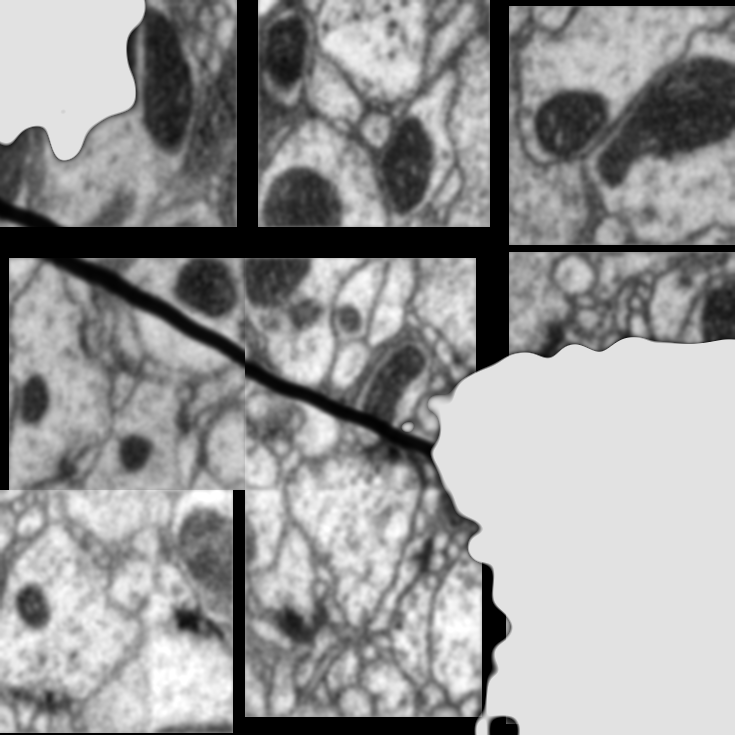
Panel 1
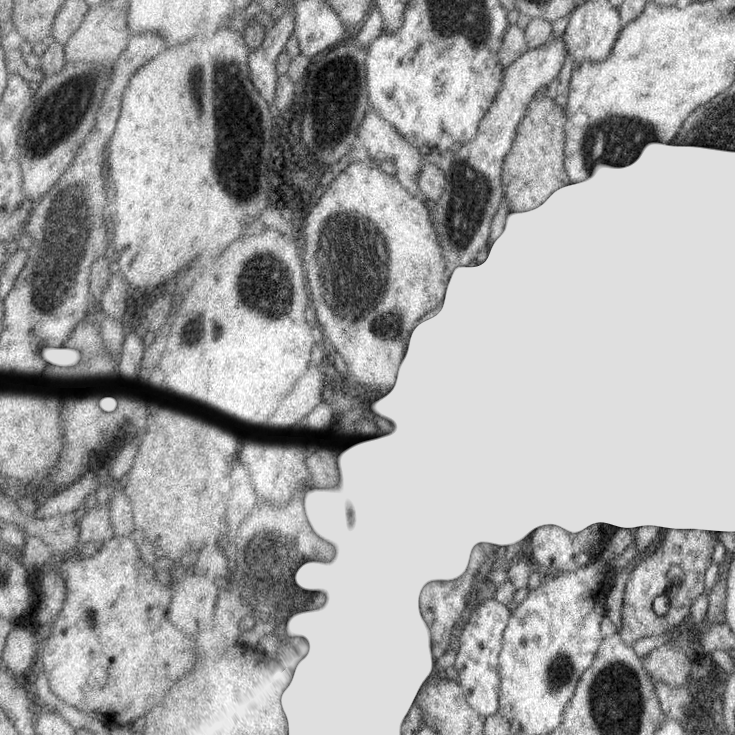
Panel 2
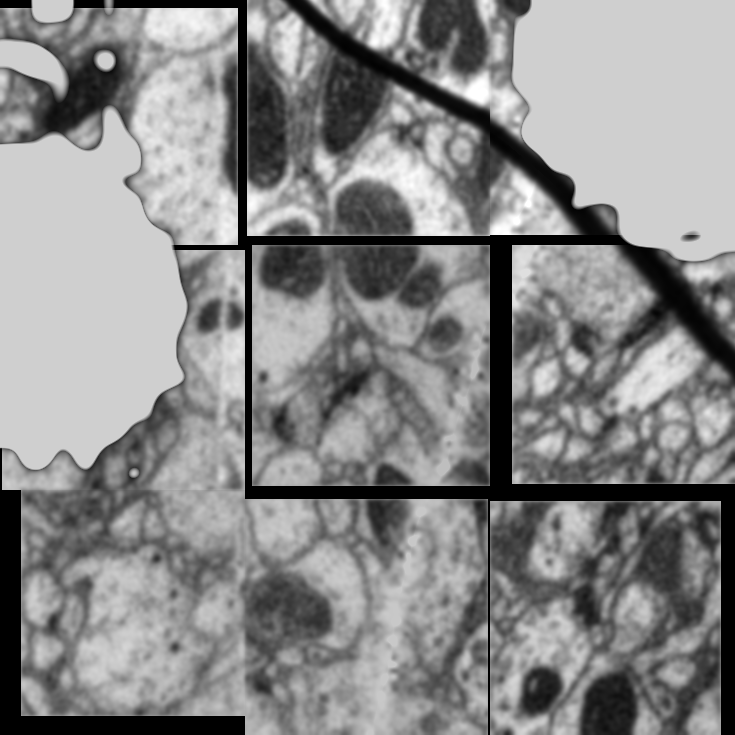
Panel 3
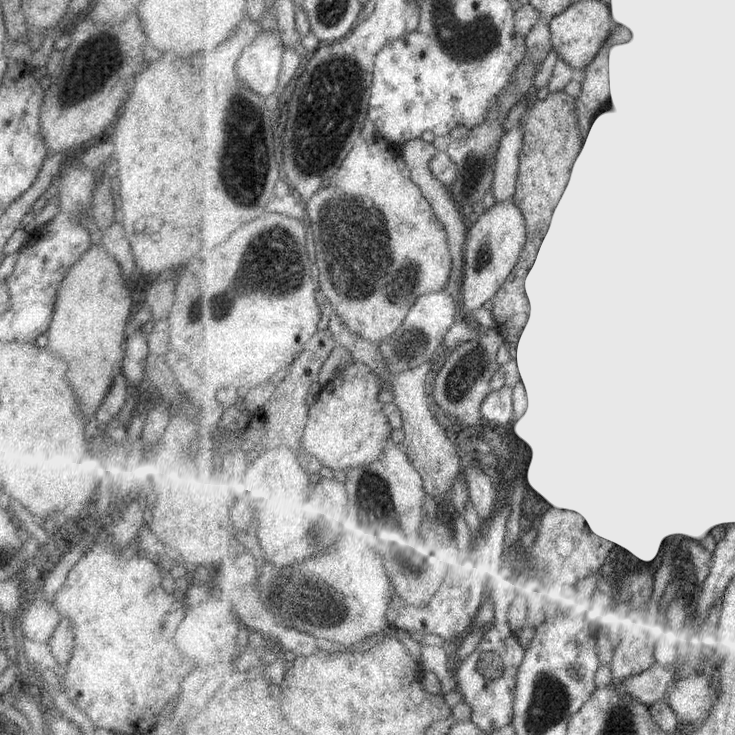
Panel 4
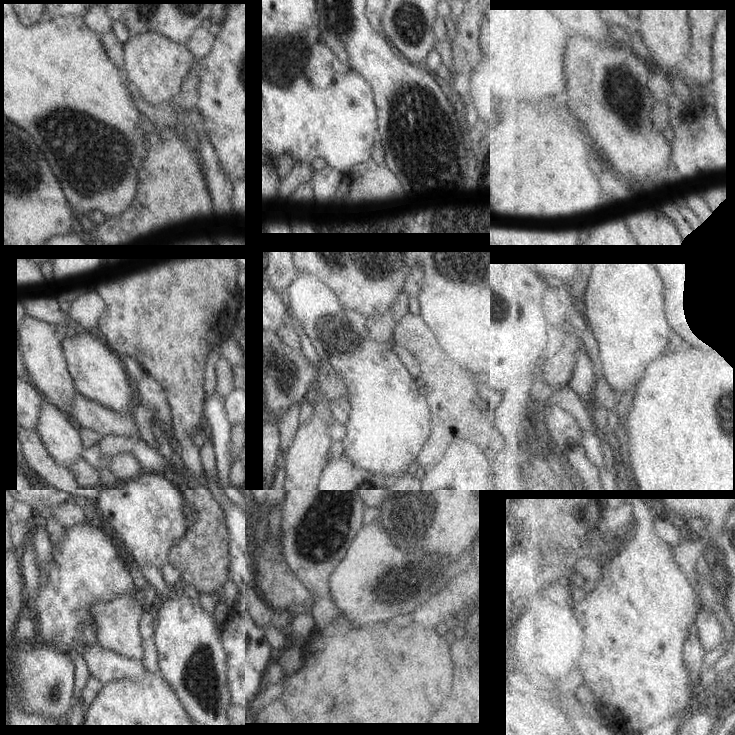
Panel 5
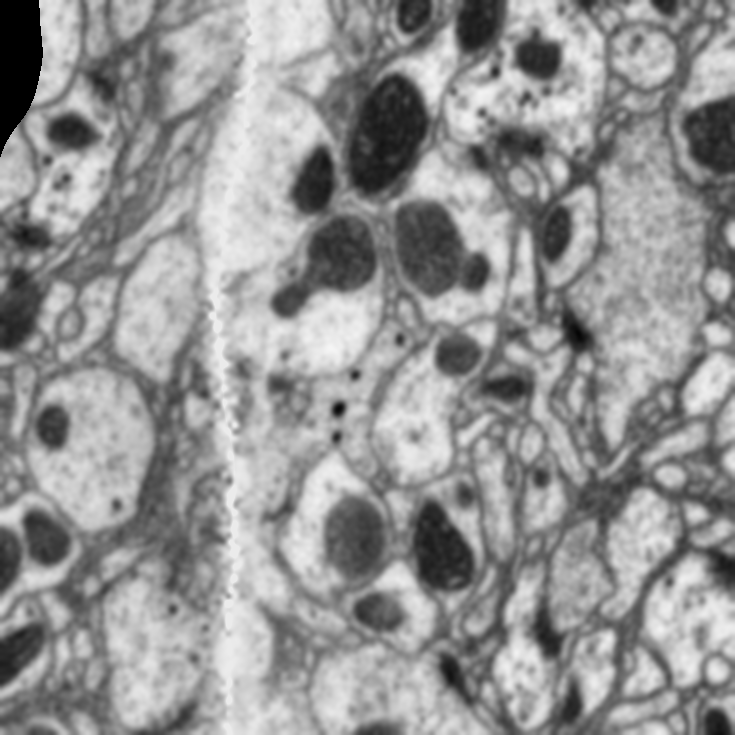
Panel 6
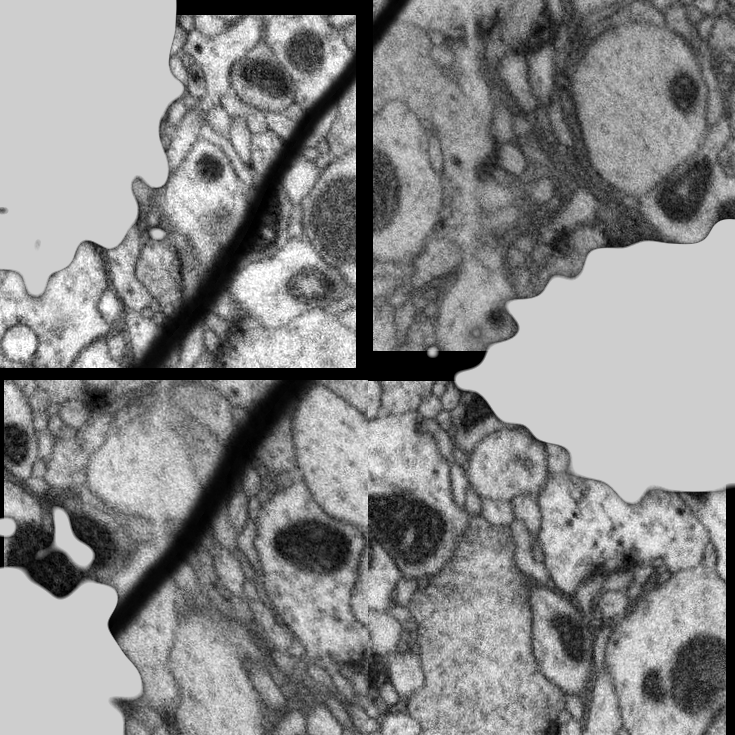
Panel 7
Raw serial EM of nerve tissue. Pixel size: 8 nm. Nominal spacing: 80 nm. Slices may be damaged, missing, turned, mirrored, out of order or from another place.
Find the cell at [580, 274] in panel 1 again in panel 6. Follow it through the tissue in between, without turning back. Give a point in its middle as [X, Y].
[720, 283]

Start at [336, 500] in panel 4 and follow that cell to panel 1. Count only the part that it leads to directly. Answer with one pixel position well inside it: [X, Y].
[261, 468]

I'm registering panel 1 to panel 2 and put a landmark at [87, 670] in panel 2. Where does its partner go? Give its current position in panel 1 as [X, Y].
[28, 652]

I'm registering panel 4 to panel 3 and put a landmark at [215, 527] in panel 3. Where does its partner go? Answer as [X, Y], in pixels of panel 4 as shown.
[204, 541]

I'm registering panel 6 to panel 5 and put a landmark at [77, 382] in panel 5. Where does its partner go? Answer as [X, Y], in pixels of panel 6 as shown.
[719, 404]

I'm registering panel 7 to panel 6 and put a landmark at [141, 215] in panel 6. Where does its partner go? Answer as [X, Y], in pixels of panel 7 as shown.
[237, 623]

